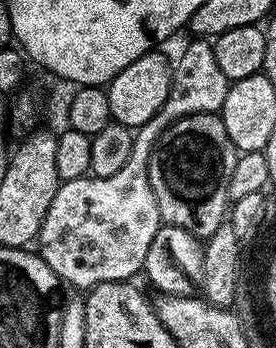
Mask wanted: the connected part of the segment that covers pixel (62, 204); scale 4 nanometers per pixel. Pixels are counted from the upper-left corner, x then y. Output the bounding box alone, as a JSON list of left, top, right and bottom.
[36,39,232,291]

